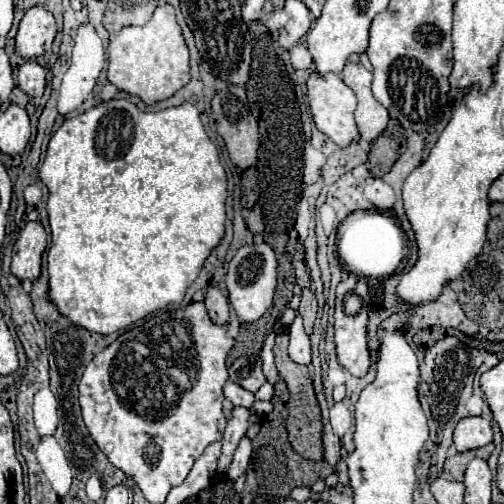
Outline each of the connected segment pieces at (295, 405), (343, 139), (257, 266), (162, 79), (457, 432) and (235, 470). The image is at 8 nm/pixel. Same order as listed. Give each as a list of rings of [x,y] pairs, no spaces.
[[[276,336],[276,344],[272,348],[274,358],[276,358],[276,368],[282,376],[282,380],[288,386],[290,392],[290,400],[288,400],[288,420],[286,420],[286,428],[288,428],[288,436],[292,442],[292,448],[296,448],[296,452],[300,452],[304,458],[308,460],[322,460],[322,416],[320,416],[320,406],[312,388],[312,378],[310,378],[310,370],[308,366],[296,364],[290,360],[288,352],[288,336]]]
[[[312,72],[308,76],[308,100],[310,100],[310,112],[314,116],[314,124],[320,132],[324,132],[330,140],[334,140],[340,146],[348,146],[352,140],[358,140],[358,128],[354,122],[354,108],[356,108],[356,94],[342,82],[338,74],[320,74]]]
[[[250,244],[242,246],[236,256],[228,264],[226,272],[226,290],[228,290],[228,300],[238,316],[240,322],[250,324],[256,322],[270,306],[276,290],[276,276],[278,276],[278,264],[274,250],[268,244]]]
[[[170,4],[158,6],[144,26],[126,26],[110,40],[108,80],[118,90],[140,96],[146,104],[170,98],[190,82],[188,46]]]
[[[482,416],[462,418],[454,428],[454,446],[458,452],[476,450],[492,442],[492,426]]]
[[[244,438],[244,440],[238,444],[238,448],[236,448],[234,458],[232,458],[232,464],[230,464],[230,470],[228,470],[228,478],[230,478],[232,482],[236,482],[236,478],[240,478],[240,476],[246,472],[250,454],[252,454],[252,442],[250,442],[250,438]]]

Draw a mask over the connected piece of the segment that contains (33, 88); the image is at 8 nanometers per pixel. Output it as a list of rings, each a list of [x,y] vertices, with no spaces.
[[[28,60],[18,70],[18,86],[32,98],[42,96],[44,86],[46,86],[46,70],[40,64],[36,64],[34,60]]]

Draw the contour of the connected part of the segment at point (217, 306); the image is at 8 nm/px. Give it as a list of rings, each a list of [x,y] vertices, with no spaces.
[[[208,286],[204,304],[206,304],[208,316],[210,316],[214,322],[218,322],[220,326],[222,326],[222,324],[228,324],[228,314],[230,314],[230,310],[228,310],[228,300],[226,300],[226,296],[224,296],[216,286]]]

